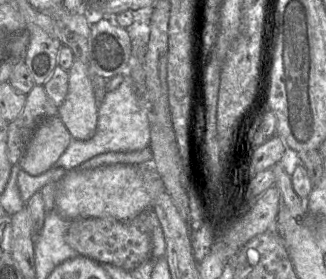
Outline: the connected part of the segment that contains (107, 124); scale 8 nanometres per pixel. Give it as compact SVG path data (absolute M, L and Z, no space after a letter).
M130 76L113 91L105 94L98 107L98 119L94 136L86 141L73 139L54 166L73 170L85 161L103 153L133 152L149 146L150 123L148 108L142 97L135 92L135 84Z

